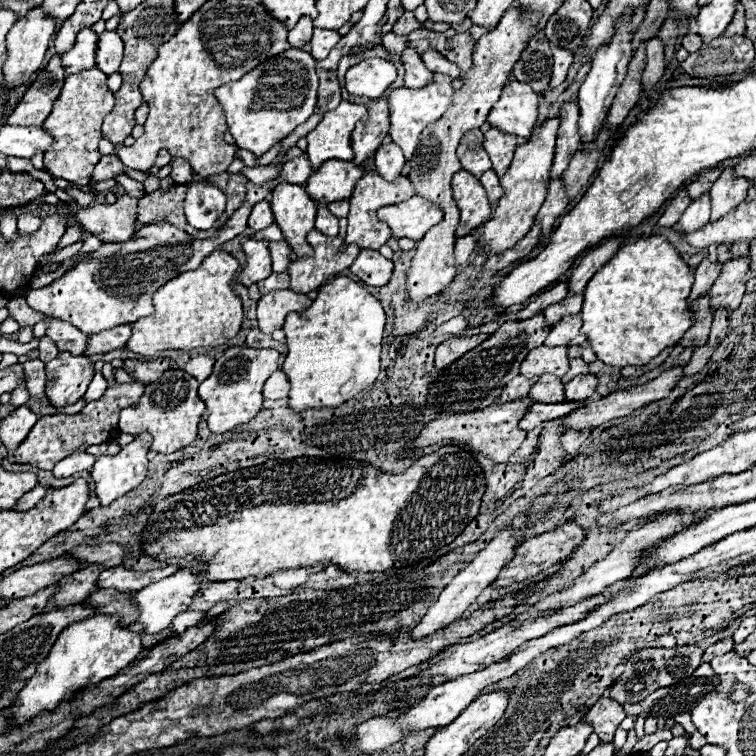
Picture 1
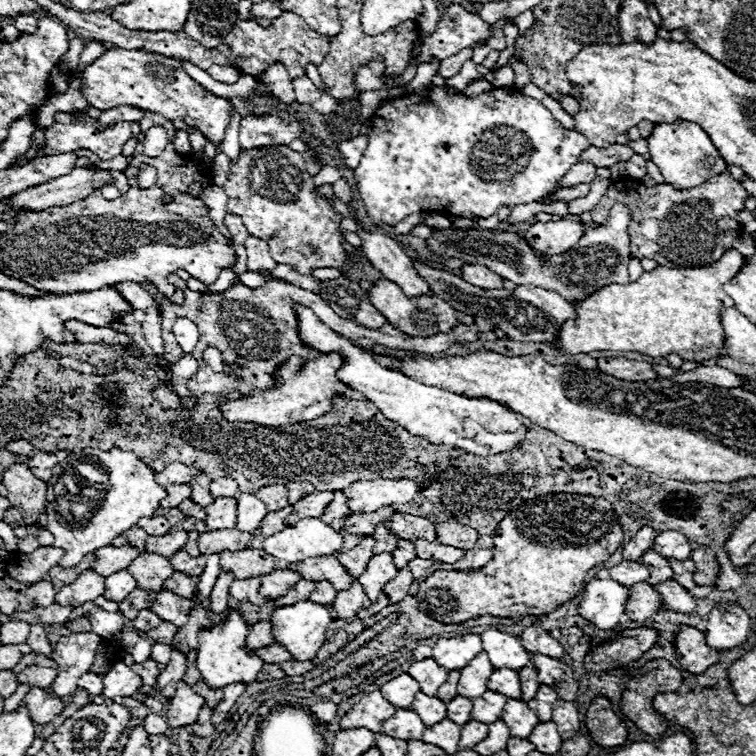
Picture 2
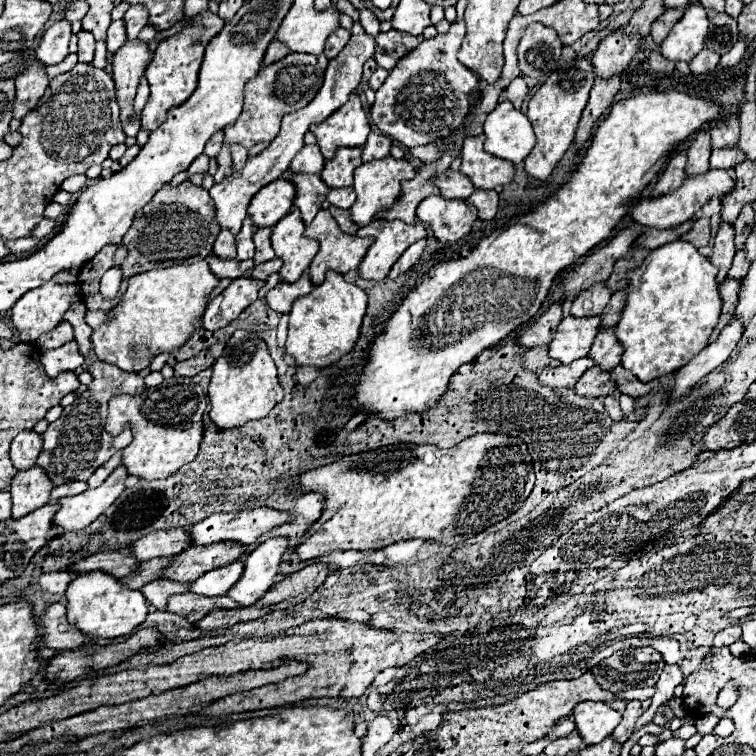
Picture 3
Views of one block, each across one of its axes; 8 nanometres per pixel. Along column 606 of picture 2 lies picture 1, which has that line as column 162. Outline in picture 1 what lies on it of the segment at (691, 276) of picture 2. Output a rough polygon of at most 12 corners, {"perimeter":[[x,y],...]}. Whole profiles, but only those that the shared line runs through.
{"perimeter":[[214,250],[132,324],[140,356],[226,344],[242,326],[240,264]]}

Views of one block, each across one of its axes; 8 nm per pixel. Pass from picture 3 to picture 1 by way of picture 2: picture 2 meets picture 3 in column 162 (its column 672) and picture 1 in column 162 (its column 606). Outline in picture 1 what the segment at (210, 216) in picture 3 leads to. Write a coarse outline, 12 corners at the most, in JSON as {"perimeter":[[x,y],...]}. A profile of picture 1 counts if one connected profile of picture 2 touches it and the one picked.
{"perimeter":[[186,184],[156,190],[138,200],[136,222],[166,220],[188,234],[208,238],[214,232],[190,228],[182,200]]}

